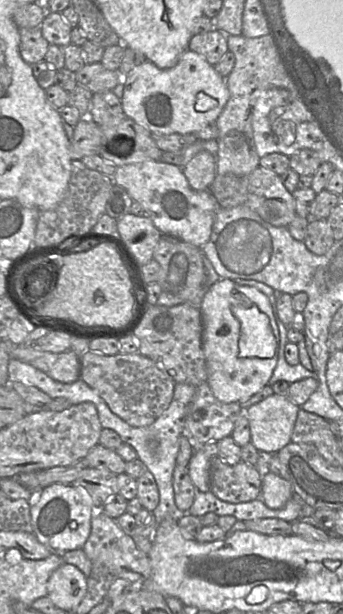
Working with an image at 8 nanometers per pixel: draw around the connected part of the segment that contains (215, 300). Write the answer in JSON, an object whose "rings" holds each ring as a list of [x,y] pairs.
{"rings":[[[224,278],[209,287],[201,303],[200,313],[207,383],[220,402],[242,404],[268,385],[277,365],[280,336],[270,301],[258,289]]]}

